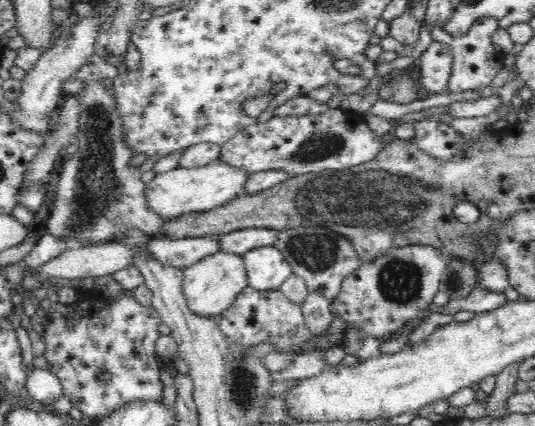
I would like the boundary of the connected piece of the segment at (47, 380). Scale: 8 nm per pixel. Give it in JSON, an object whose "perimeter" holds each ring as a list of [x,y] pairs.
{"perimeter":[[[35,368],[27,376],[26,388],[32,399],[52,405],[63,395],[63,387],[60,379],[50,369]]]}

